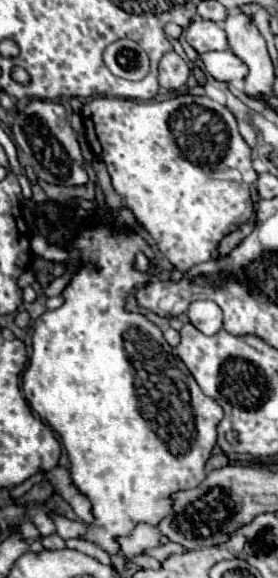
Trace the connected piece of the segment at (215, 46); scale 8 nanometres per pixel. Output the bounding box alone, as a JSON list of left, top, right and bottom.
[187,18,227,52]

